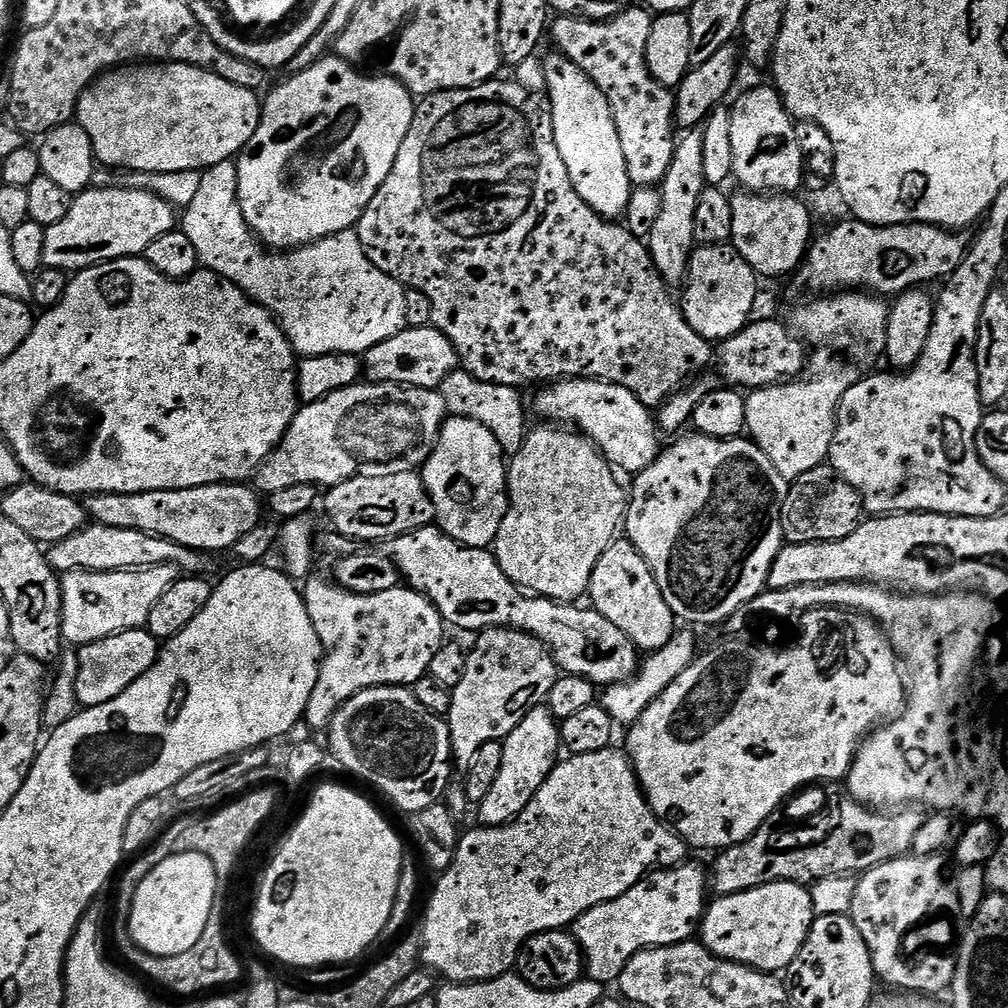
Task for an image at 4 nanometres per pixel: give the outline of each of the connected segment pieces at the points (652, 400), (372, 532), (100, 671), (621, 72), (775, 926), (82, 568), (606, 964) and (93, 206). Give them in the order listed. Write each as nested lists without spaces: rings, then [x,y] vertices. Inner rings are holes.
[[[493,78],[487,80],[484,84],[478,86],[470,86],[469,88],[459,88],[458,90],[446,90],[445,92],[436,92],[433,96],[423,97],[416,104],[416,113],[410,122],[410,130],[406,134],[406,138],[402,138],[402,146],[398,146],[398,158],[394,158],[394,166],[390,170],[390,174],[386,174],[386,182],[382,182],[382,186],[378,186],[378,194],[374,194],[374,198],[370,198],[370,202],[366,206],[366,210],[362,214],[362,218],[358,221],[355,231],[358,238],[362,242],[362,250],[366,250],[366,258],[370,258],[370,262],[374,262],[374,266],[378,266],[378,270],[382,270],[386,274],[390,274],[390,278],[394,278],[405,289],[413,288],[422,294],[426,294],[426,298],[430,298],[432,303],[432,323],[431,327],[436,328],[442,334],[446,334],[446,338],[450,338],[450,342],[456,351],[456,359],[459,367],[469,372],[474,378],[482,383],[501,384],[519,389],[522,384],[536,384],[541,382],[555,382],[565,378],[583,378],[585,380],[605,380],[611,384],[622,386],[626,390],[630,390],[630,394],[634,394],[638,398],[638,402],[645,404],[649,410],[659,409],[660,405],[667,401],[673,392],[677,391],[685,383],[683,382],[687,376],[692,376],[695,372],[700,372],[709,363],[714,360],[714,348],[707,340],[702,337],[689,326],[684,317],[681,305],[672,301],[669,285],[658,274],[658,270],[652,261],[652,255],[648,252],[647,243],[641,237],[630,234],[630,230],[625,228],[623,223],[605,220],[586,202],[582,202],[582,198],[578,198],[578,190],[574,190],[574,182],[570,182],[570,174],[566,170],[566,162],[562,162],[562,154],[558,154],[558,146],[554,142],[554,126],[552,125],[552,108],[548,105],[547,95],[539,92],[531,92],[526,90],[526,86],[516,83],[515,79]]]
[[[419,471],[386,474],[380,472],[376,476],[361,474],[344,480],[341,484],[331,485],[328,492],[323,493],[322,508],[328,515],[333,529],[351,540],[381,540],[387,542],[393,536],[401,536],[407,532],[415,532],[433,523],[433,508],[427,488]]]
[[[131,628],[83,645],[76,656],[77,705],[81,709],[93,708],[118,698],[122,690],[138,682],[138,678],[142,678],[142,674],[146,674],[146,670],[154,666],[160,656],[161,647],[161,641],[151,636],[144,628]]]
[[[629,6],[609,20],[587,20],[581,16],[560,14],[550,24],[550,40],[556,43],[553,44],[555,51],[575,62],[595,82],[598,90],[606,94],[606,102],[610,102],[614,114],[614,126],[618,126],[618,142],[622,142],[622,158],[626,158],[626,174],[630,174],[630,182],[637,188],[658,186],[664,181],[678,139],[674,131],[676,97],[673,89],[660,85],[646,66],[646,38],[650,38],[653,19],[653,13],[647,7]]]
[[[779,880],[738,894],[721,896],[713,901],[713,904],[711,901],[707,905],[698,928],[699,939],[712,955],[769,974],[779,973],[779,968],[787,969],[796,959],[810,923],[810,894],[805,885]]]
[[[95,522],[70,534],[62,542],[51,545],[46,555],[58,574],[65,572],[130,572],[138,568],[153,568],[156,564],[175,564],[184,574],[200,574],[205,570],[209,557],[203,552],[151,536],[142,530],[118,530]]]
[[[691,862],[678,864],[674,868],[653,870],[634,886],[630,886],[626,894],[610,902],[602,902],[586,910],[586,914],[579,916],[576,923],[571,925],[570,931],[575,939],[576,947],[580,949],[587,979],[595,980],[597,984],[605,986],[611,985],[611,980],[613,983],[614,978],[619,977],[622,966],[636,952],[641,952],[644,948],[661,948],[671,944],[680,944],[689,939],[706,908],[704,892],[700,889],[700,879],[703,876],[705,879],[705,869],[703,872],[698,865],[691,864]]]
[[[89,186],[73,199],[70,214],[62,222],[54,222],[44,230],[46,254],[44,267],[57,268],[69,274],[93,268],[106,260],[124,260],[128,256],[143,257],[150,242],[173,231],[178,212],[158,194],[137,188],[96,188]]]

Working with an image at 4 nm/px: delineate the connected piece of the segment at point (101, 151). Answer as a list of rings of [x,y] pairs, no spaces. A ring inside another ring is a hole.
[[[140,62],[135,66],[120,66],[109,70],[103,76],[93,80],[90,87],[82,94],[76,107],[75,119],[92,143],[92,149],[101,165],[109,164],[112,168],[124,168],[128,172],[177,172],[178,170],[203,170],[218,162],[226,162],[239,157],[244,147],[254,138],[254,130],[258,130],[262,100],[259,95],[242,86],[234,86],[234,82],[226,82],[226,78],[218,78],[218,74],[208,72],[204,68],[195,68],[189,64],[165,64],[163,62]]]

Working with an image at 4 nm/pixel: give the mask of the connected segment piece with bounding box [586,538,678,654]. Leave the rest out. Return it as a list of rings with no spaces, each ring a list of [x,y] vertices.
[[[626,538],[613,540],[602,558],[598,558],[590,574],[586,596],[592,599],[589,600],[591,607],[602,614],[602,618],[610,618],[610,622],[614,622],[614,626],[618,626],[618,630],[622,630],[622,634],[626,634],[641,653],[657,652],[677,631],[676,616],[670,606],[666,606],[666,598],[662,598],[662,590],[658,590],[654,574],[646,566],[642,554],[638,554]]]

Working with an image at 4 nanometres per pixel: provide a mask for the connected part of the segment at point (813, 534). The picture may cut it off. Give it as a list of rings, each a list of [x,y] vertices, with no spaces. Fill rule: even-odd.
[[[827,463],[819,464],[814,470],[806,470],[798,479],[791,481],[787,488],[778,504],[780,534],[787,543],[805,544],[846,538],[846,534],[860,525],[860,497]]]

